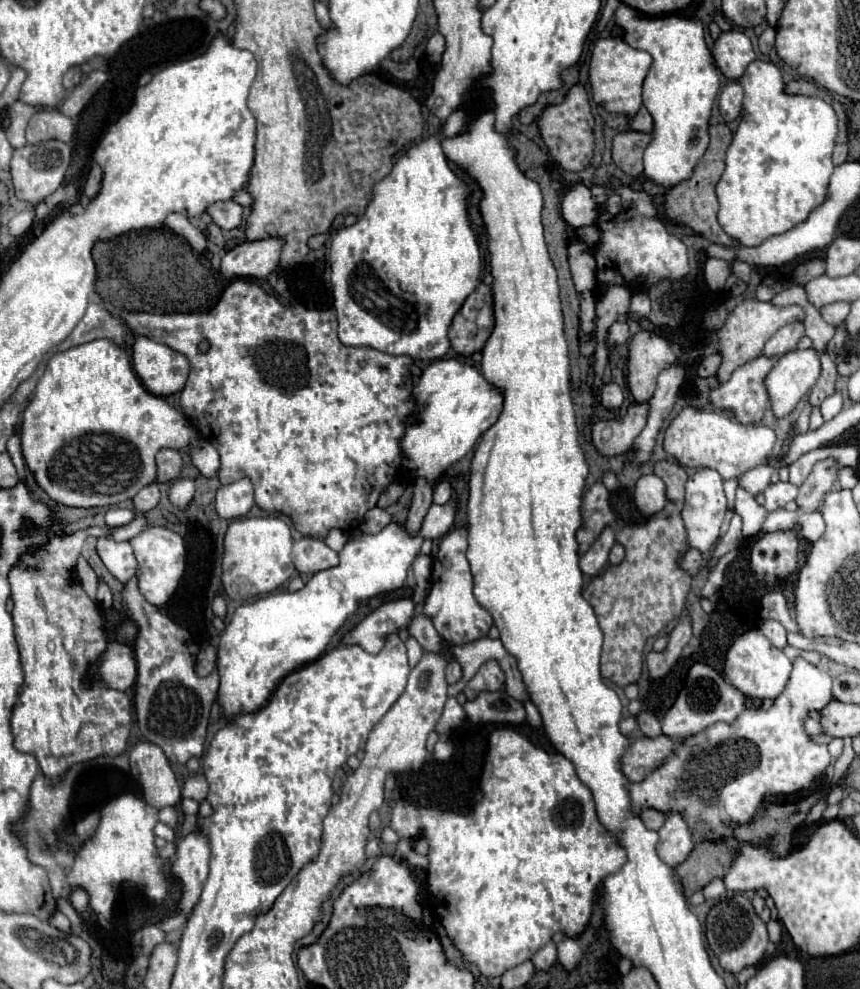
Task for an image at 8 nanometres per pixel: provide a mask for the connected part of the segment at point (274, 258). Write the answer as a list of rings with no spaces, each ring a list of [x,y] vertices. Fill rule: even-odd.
[[[277,237],[241,243],[221,259],[221,275],[225,279],[263,279],[275,271],[281,257],[281,245],[283,241]]]

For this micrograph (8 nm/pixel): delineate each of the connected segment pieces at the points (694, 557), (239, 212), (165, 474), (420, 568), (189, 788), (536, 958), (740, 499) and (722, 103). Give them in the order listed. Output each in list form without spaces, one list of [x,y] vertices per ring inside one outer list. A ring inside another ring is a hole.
[[[689,549],[681,559],[681,569],[685,569],[689,575],[695,575],[701,563],[703,563],[703,553],[699,553],[697,549]]]
[[[217,201],[207,207],[207,215],[221,229],[235,229],[243,221],[243,207],[235,205],[233,201]]]
[[[161,449],[157,453],[157,481],[167,483],[179,477],[183,469],[183,459],[177,449]]]
[[[417,555],[409,575],[407,575],[407,585],[413,589],[413,603],[423,605],[425,597],[429,595],[429,575],[431,575],[431,557]]]
[[[195,773],[191,777],[185,779],[183,783],[183,797],[189,797],[189,799],[195,799],[195,801],[203,801],[207,797],[207,791],[209,791],[209,785],[207,785],[207,779],[203,773]]]
[[[549,941],[543,949],[539,949],[539,953],[535,953],[531,957],[531,963],[535,967],[535,971],[547,971],[557,963],[557,947],[553,941]]]
[[[737,489],[735,513],[743,519],[743,535],[751,537],[761,531],[761,525],[767,517],[767,509],[745,489]]]
[[[729,83],[719,95],[719,113],[729,123],[733,121],[743,105],[743,87],[739,83]]]

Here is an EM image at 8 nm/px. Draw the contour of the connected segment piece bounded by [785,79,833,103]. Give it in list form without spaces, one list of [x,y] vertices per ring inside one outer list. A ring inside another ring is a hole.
[[[801,79],[801,81],[789,81],[785,85],[785,93],[801,93],[801,95],[811,95],[811,97],[819,97],[819,99],[825,99],[829,103],[833,103],[833,97],[825,91],[825,89],[819,89],[817,85]]]

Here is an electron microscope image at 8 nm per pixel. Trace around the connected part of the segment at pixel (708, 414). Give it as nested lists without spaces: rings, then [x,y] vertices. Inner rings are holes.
[[[685,407],[667,427],[663,447],[683,467],[711,467],[719,471],[723,481],[737,479],[749,469],[771,459],[775,447],[775,431],[767,425],[743,425],[731,421],[717,411]]]

